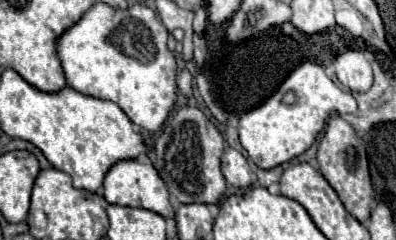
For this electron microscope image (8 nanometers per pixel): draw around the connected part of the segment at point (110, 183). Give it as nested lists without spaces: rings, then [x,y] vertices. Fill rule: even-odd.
[[[136,158],[136,160],[122,160],[116,162],[110,172],[104,178],[104,198],[110,204],[120,204],[120,206],[136,206],[136,208],[146,208],[152,210],[164,218],[174,218],[174,208],[170,204],[170,194],[160,178],[160,174],[156,172],[156,168],[144,160],[144,158]]]

